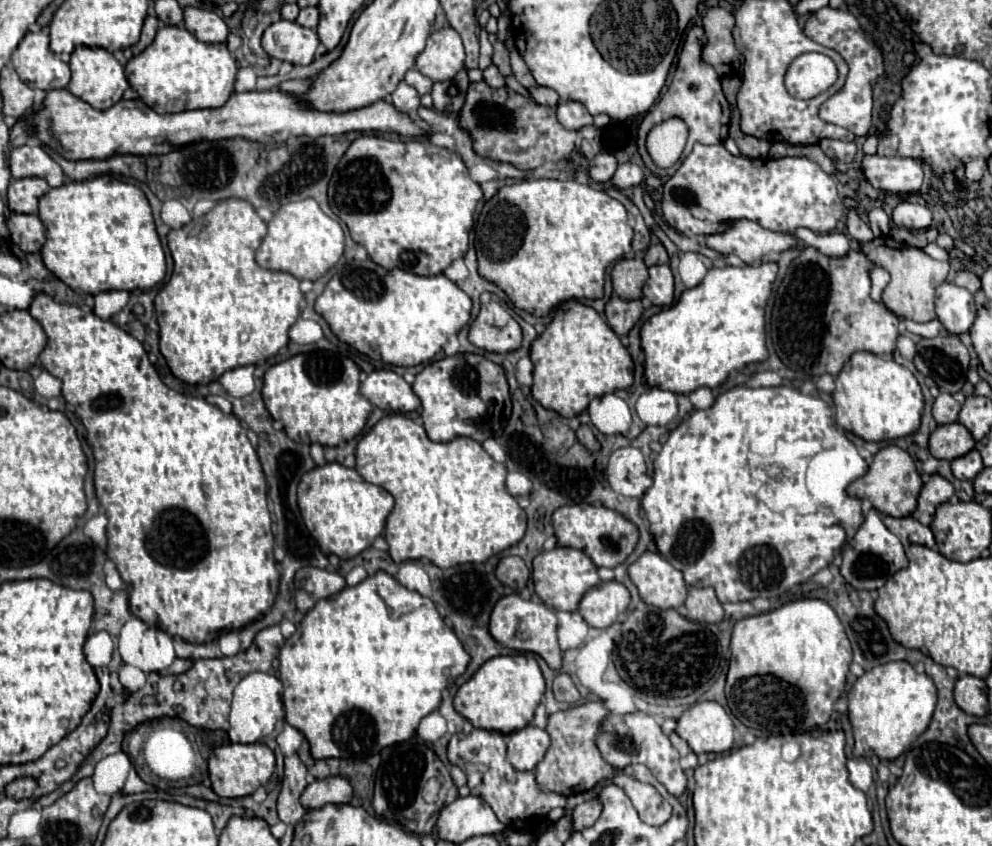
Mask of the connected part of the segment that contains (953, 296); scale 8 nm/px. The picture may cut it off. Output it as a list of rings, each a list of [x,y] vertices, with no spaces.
[[[940,283],[936,287],[936,315],[948,333],[968,331],[974,323],[974,295],[954,283]]]

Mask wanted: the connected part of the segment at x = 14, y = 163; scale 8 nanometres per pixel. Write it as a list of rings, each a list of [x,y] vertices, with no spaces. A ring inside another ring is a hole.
[[[22,145],[12,149],[10,155],[10,171],[14,179],[24,179],[24,177],[40,177],[44,179],[50,187],[58,187],[64,183],[64,173],[50,159],[50,155],[40,147],[40,145]]]

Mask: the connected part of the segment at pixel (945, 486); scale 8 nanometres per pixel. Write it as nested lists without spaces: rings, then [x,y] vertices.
[[[930,477],[928,483],[924,483],[920,497],[918,497],[918,507],[912,513],[912,517],[916,521],[920,521],[922,525],[930,525],[934,511],[938,505],[950,501],[950,497],[954,495],[954,485],[950,481],[946,481],[944,477]]]

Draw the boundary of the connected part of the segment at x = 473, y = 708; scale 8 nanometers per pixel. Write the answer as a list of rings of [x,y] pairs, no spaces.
[[[532,653],[526,655],[500,655],[482,665],[470,681],[466,681],[456,697],[454,709],[466,717],[474,727],[498,733],[514,733],[524,729],[532,719],[546,691],[542,671]]]

